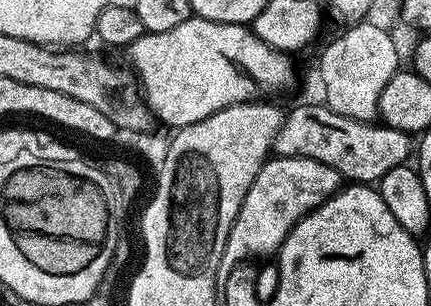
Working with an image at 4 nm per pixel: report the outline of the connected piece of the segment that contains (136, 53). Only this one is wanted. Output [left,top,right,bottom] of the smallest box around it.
[127,16,293,130]

